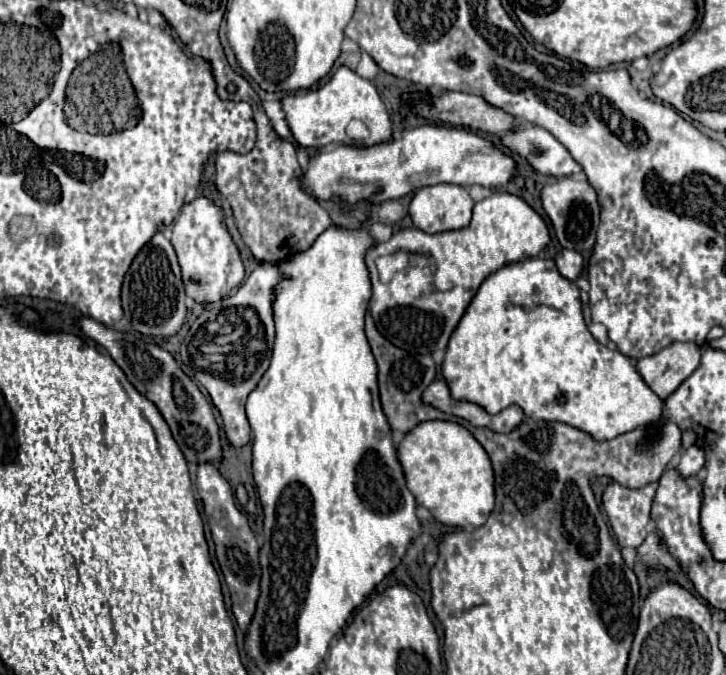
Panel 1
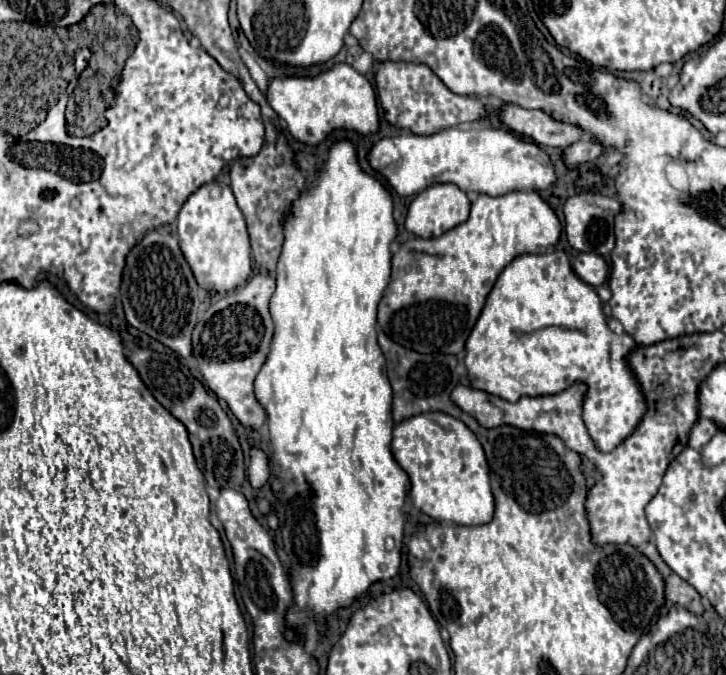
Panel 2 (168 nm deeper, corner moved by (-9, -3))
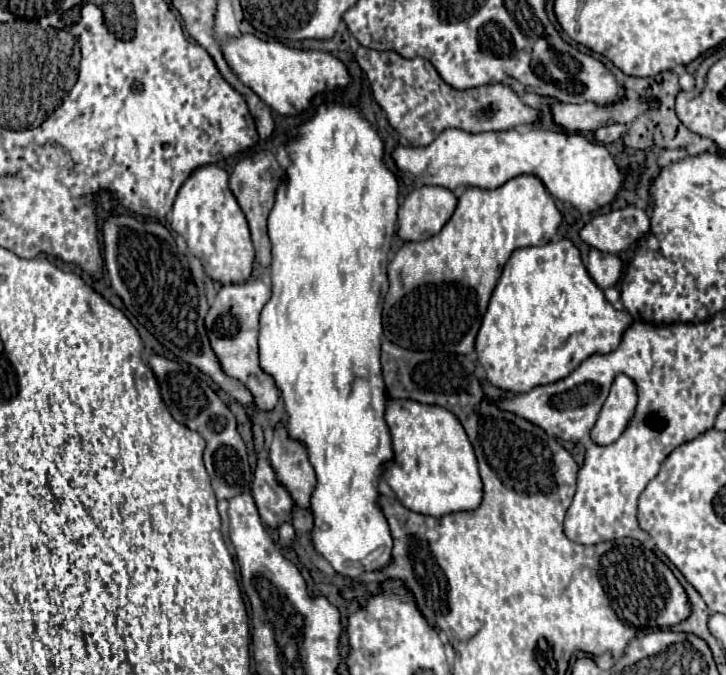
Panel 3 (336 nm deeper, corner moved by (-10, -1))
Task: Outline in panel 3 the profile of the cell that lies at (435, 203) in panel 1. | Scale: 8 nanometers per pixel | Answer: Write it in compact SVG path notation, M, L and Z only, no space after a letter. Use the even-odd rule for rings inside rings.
M443 186L415 188L399 208L399 236L403 240L427 240L453 216L457 196Z

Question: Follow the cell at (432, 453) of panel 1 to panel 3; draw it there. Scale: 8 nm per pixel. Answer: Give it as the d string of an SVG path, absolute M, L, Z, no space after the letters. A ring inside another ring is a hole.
M389 400L385 420L391 430L395 458L385 464L383 478L403 506L433 518L479 508L483 500L483 482L477 458L455 414L441 406Z

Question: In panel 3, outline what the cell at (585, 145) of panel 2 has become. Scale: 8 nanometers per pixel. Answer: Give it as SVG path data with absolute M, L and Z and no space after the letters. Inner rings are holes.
M605 126L605 128L599 128L593 134L593 142L607 146L607 144L619 140L619 136L621 136L623 130L625 130L625 126Z

